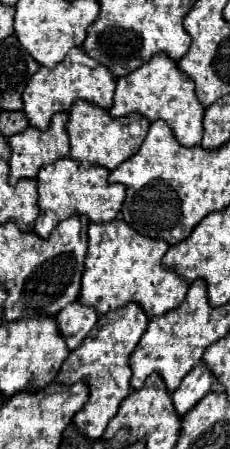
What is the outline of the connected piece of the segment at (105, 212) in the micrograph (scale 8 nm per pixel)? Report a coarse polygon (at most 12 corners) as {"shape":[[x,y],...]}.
{"shape":[[74,159],[44,165],[36,177],[34,233],[72,215],[108,223],[124,187],[104,167]]}

